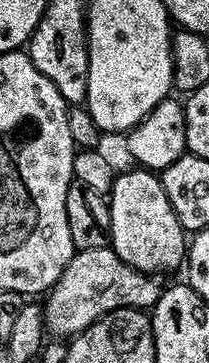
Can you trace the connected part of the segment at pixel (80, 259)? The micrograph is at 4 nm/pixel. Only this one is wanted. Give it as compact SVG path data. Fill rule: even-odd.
M113 247L78 251L64 269L64 273L45 296L44 316L46 331L54 337L73 337L88 325L92 325L101 315L112 313L121 307L153 308L159 297L159 280L153 275L145 275L132 265L120 261Z

